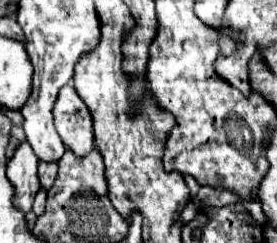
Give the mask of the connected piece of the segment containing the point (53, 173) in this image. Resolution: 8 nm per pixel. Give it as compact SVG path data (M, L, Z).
M41 161L41 163L39 163L39 181L41 181L41 187L49 189L49 187L53 185L55 177L57 177L57 163L55 163L55 161L53 161L53 163Z

